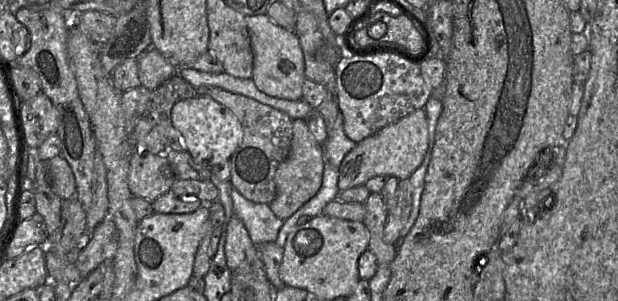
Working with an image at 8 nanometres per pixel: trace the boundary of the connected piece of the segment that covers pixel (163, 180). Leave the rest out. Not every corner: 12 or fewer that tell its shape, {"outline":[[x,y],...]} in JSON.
{"outline":[[134,147],[128,173],[133,197],[152,203],[175,180],[166,153]]}

